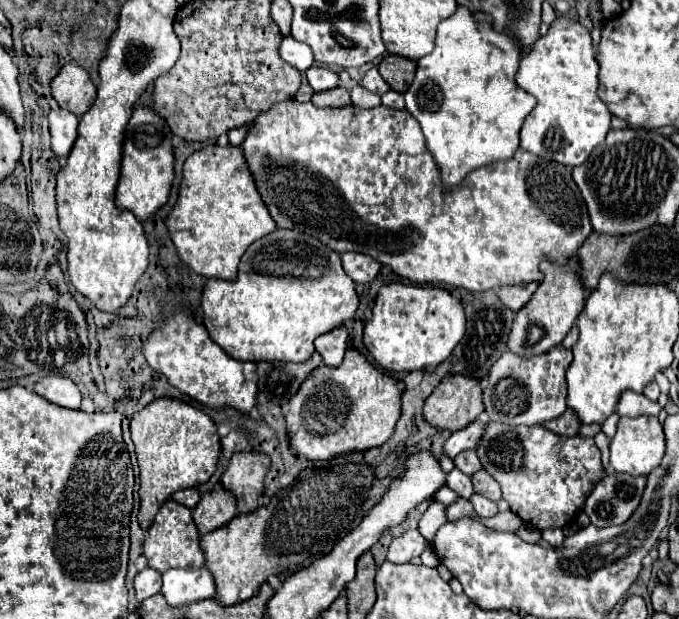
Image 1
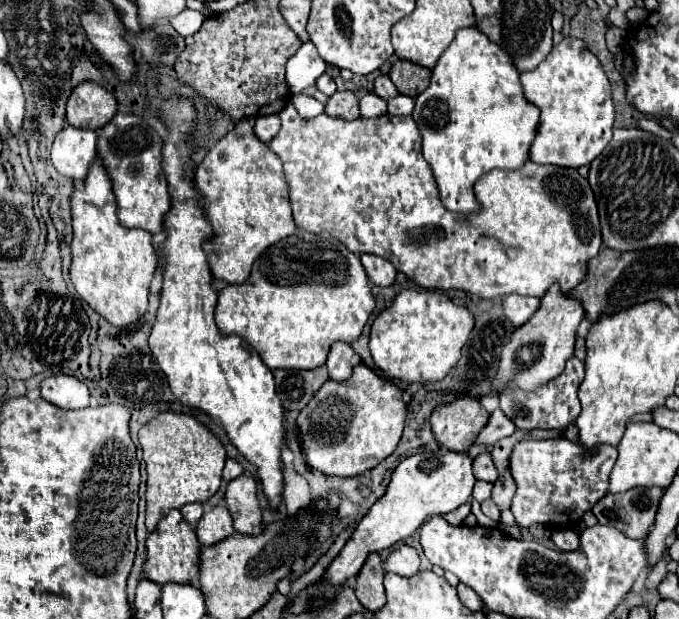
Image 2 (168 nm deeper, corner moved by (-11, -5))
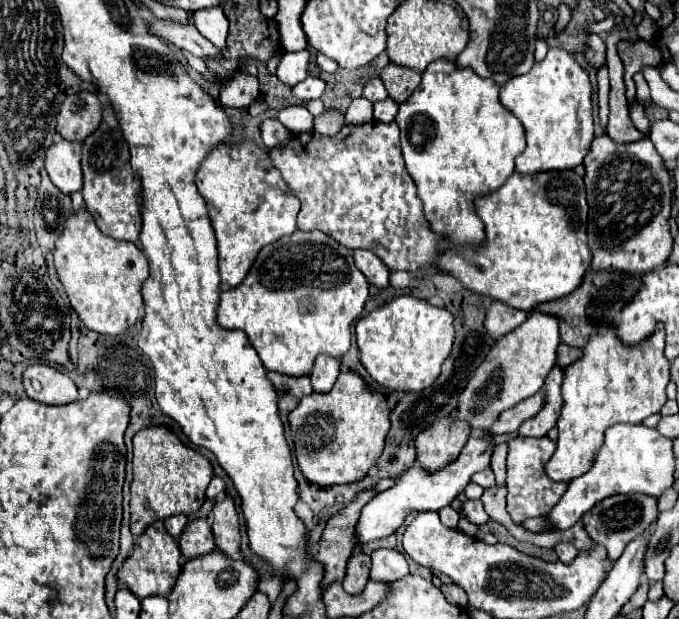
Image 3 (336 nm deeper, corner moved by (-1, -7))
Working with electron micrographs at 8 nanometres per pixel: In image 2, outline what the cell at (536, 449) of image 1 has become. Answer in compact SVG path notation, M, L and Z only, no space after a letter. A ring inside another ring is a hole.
M565 437L547 439L547 441L519 441L509 459L509 471L517 483L517 493L513 497L511 511L519 527L529 527L533 523L555 523L563 529L575 529L585 511L593 509L593 505L603 499L609 489L609 475L617 461L617 449L611 445L599 445L597 453L587 453L583 445L571 443Z

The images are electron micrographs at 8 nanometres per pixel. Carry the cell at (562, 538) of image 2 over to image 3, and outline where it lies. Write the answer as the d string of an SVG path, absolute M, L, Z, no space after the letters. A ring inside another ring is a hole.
M559 543L557 547L555 547L555 553L559 555L559 561L563 561L563 563L571 563L575 557L577 557L577 547L573 545L573 543Z

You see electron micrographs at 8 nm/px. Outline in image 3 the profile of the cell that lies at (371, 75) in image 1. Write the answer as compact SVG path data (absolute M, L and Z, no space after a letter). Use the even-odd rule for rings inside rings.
M375 77L375 79L371 79L371 81L363 87L363 97L365 97L365 99L369 99L371 103L375 103L375 101L387 99L389 95L387 95L387 91L385 91L385 87L383 87L381 79L379 79L379 77Z

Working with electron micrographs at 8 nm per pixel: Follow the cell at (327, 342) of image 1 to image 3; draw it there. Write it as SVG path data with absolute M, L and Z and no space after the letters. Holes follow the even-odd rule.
M319 355L317 361L315 361L315 367L313 367L311 375L309 375L311 383L313 383L313 391L315 393L331 391L333 383L339 377L339 367L341 367L339 359L333 359L329 355Z

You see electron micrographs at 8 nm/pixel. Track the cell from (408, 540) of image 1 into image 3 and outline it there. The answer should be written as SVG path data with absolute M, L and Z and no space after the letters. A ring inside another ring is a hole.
M375 549L371 553L371 579L373 581L399 581L409 575L407 561L397 549Z

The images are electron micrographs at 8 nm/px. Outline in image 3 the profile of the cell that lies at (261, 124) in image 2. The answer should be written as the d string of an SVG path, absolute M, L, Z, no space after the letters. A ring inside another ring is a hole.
M267 119L261 125L261 137L269 149L277 149L287 143L287 139L291 137L291 131L285 125L281 125L277 119Z

